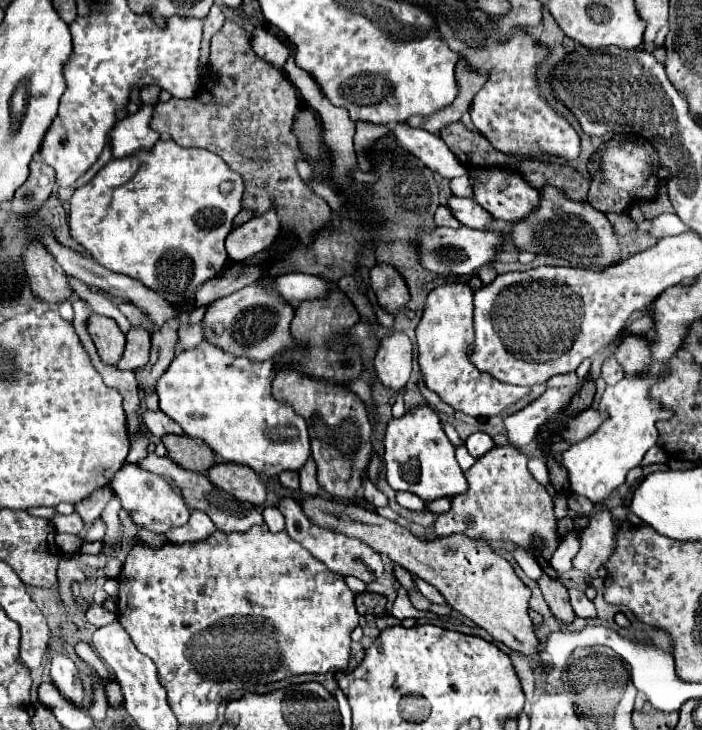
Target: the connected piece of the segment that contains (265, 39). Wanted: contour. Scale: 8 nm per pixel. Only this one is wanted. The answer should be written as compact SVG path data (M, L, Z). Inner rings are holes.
M255 30L253 38L251 38L251 44L253 44L253 50L263 60L267 60L269 64L273 64L277 68L283 68L285 62L287 62L287 58L291 56L289 46L285 46L277 36L273 36L267 30Z

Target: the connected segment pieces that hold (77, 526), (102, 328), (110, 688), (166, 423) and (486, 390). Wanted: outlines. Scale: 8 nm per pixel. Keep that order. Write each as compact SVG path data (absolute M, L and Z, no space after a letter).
M73 512L69 516L57 514L51 522L55 524L55 530L57 532L69 532L69 534L79 534L83 530L83 526L85 526L83 520L81 520L81 516L77 512Z
M91 314L87 320L87 332L105 364L117 364L121 358L121 348L125 348L125 334L119 330L117 322L107 316Z
M107 682L107 684L105 684L105 690L107 690L107 700L109 700L111 704L121 704L121 702L123 702L123 698L121 698L121 688L119 688L117 682Z
M145 410L143 412L143 422L145 422L145 426L149 428L149 432L153 434L153 436L157 436L157 438L163 438L163 436L167 436L167 434L177 434L177 436L181 436L183 434L183 430L179 428L179 424L173 424L173 420L169 420L169 416L165 416L163 412L149 412L149 410Z
M465 282L445 284L427 294L423 316L415 334L419 350L417 360L425 376L425 384L429 390L437 392L443 402L451 404L453 410L461 410L475 418L489 418L501 414L529 392L527 386L513 386L493 380L489 374L477 372L477 368L465 360L465 348L469 348L469 340L473 340L473 290Z

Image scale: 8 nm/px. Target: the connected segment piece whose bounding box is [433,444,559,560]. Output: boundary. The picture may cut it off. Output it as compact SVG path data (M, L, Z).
M503 444L493 446L483 458L479 458L467 472L469 490L465 494L455 496L455 504L449 512L439 514L433 524L433 532L437 538L463 532L469 538L485 538L485 540L503 540L507 544L519 544L529 550L531 536L539 534L545 540L543 558L551 558L557 548L557 520L553 512L553 498L547 488L541 486L527 468L527 456L519 452L515 446Z

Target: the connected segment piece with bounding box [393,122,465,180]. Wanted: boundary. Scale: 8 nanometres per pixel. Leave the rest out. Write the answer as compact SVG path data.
M397 124L393 128L393 134L397 136L397 142L407 148L413 156L417 156L427 168L441 174L443 178L451 180L465 174L465 166L459 164L457 156L449 152L449 148L443 144L443 140L435 134L425 132L423 128L411 128L409 124Z

